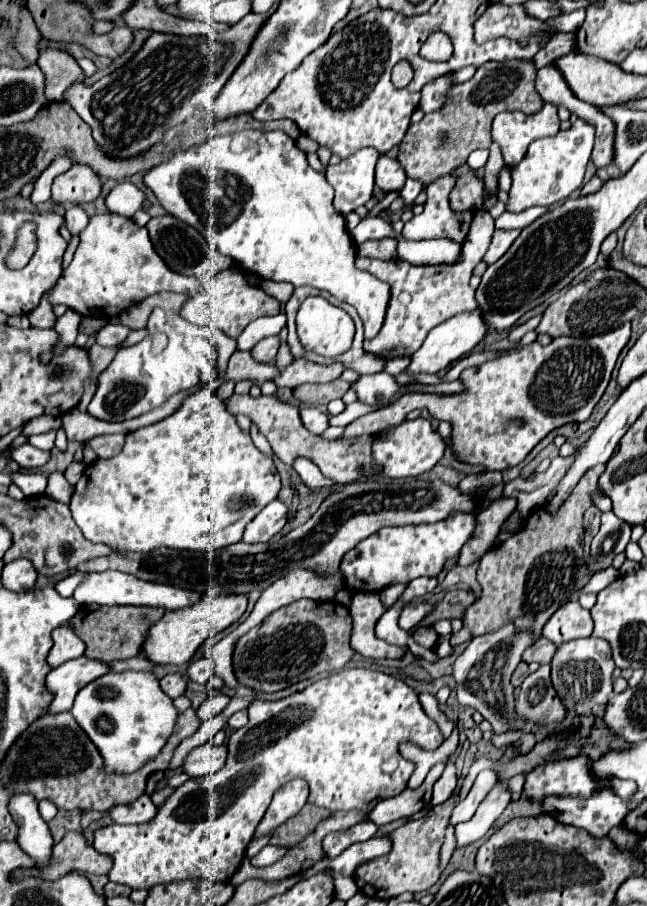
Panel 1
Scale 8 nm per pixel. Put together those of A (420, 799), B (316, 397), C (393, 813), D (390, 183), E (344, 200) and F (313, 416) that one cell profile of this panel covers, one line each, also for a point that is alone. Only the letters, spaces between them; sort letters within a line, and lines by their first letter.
A C
B
D
E
F

